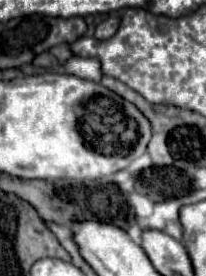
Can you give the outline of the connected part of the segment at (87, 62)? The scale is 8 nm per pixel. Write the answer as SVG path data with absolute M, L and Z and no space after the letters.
M71 57L65 65L65 71L71 75L77 75L81 79L89 79L99 83L101 81L101 67L97 59L83 59L83 57Z

